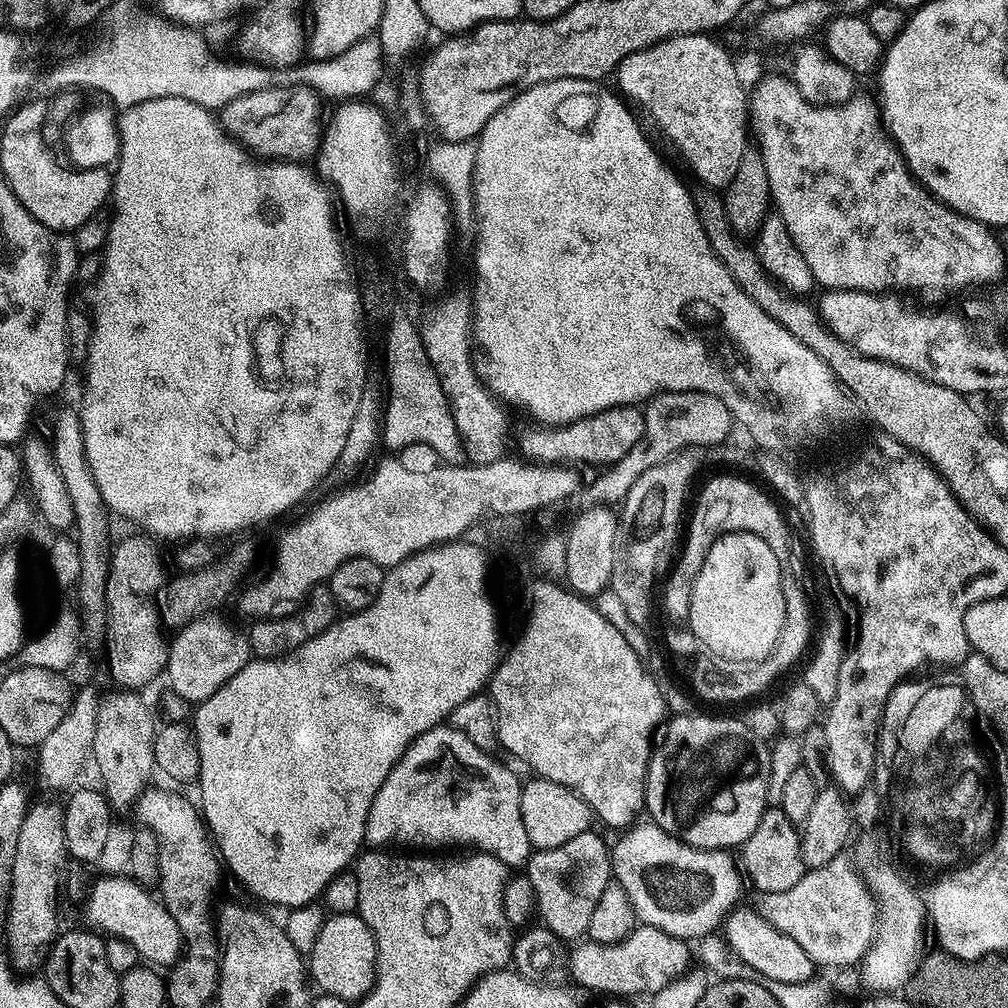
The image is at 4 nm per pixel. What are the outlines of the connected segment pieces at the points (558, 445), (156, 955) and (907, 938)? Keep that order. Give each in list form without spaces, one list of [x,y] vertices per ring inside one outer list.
[[[619,404],[617,408],[607,408],[593,416],[587,416],[573,424],[559,426],[536,426],[520,440],[520,448],[525,457],[533,462],[555,463],[582,460],[599,466],[611,466],[625,456],[642,438],[644,414],[639,407]]]
[[[124,874],[123,876],[108,876],[105,880],[97,879],[93,883],[86,901],[88,920],[93,924],[89,925],[101,933],[109,932],[107,934],[109,937],[129,940],[134,946],[134,950],[140,955],[141,961],[147,962],[149,965],[161,966],[160,964],[168,964],[167,966],[172,966],[182,956],[182,937],[178,930],[178,922],[174,922],[174,918],[168,913],[168,909],[164,907],[163,903],[157,897],[155,900],[151,895],[153,893],[149,889],[137,884],[135,880]]]
[[[868,852],[864,861],[859,861],[858,868],[868,885],[868,891],[876,901],[876,937],[872,939],[872,944],[859,965],[860,980],[872,991],[869,993],[892,994],[903,989],[911,980],[916,967],[926,955],[926,900],[925,897],[910,892],[912,884],[904,884],[895,875],[887,855],[879,856],[876,852]]]

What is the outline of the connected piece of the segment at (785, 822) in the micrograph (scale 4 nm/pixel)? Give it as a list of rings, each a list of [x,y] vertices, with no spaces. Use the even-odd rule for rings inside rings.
[[[772,806],[764,811],[754,834],[750,834],[748,841],[742,845],[742,866],[750,879],[751,887],[753,884],[757,888],[757,893],[785,892],[802,879],[806,869],[800,833],[798,824],[788,818],[780,806]]]

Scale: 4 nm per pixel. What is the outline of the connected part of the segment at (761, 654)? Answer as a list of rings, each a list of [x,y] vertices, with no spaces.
[[[749,532],[719,536],[698,570],[686,621],[692,635],[714,656],[734,662],[765,660],[784,625],[784,591],[774,550]]]

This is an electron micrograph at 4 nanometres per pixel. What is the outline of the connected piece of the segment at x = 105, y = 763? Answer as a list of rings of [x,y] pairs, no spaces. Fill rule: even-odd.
[[[118,690],[109,696],[101,695],[96,706],[96,729],[92,739],[91,759],[96,760],[100,771],[99,783],[113,809],[120,810],[139,800],[149,787],[151,776],[156,772],[154,762],[154,738],[157,721],[152,721],[152,712],[144,700],[139,700],[132,690]],[[104,783],[104,784],[103,784]]]

